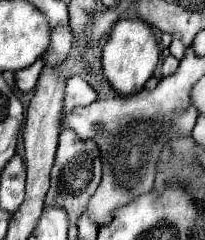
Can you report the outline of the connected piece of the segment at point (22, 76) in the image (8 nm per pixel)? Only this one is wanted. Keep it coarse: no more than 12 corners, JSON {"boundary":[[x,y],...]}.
{"boundary":[[44,58],[16,72],[16,88],[30,92],[36,86]]}

